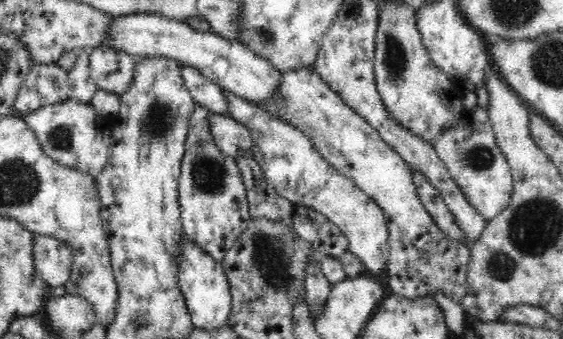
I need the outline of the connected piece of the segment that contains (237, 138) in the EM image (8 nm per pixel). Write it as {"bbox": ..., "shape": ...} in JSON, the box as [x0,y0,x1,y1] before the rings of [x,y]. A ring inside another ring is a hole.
{"bbox":[207,115,253,157],"shape":[[[207,115],[210,134],[225,156],[240,157],[253,148],[252,132],[229,115]]]}

